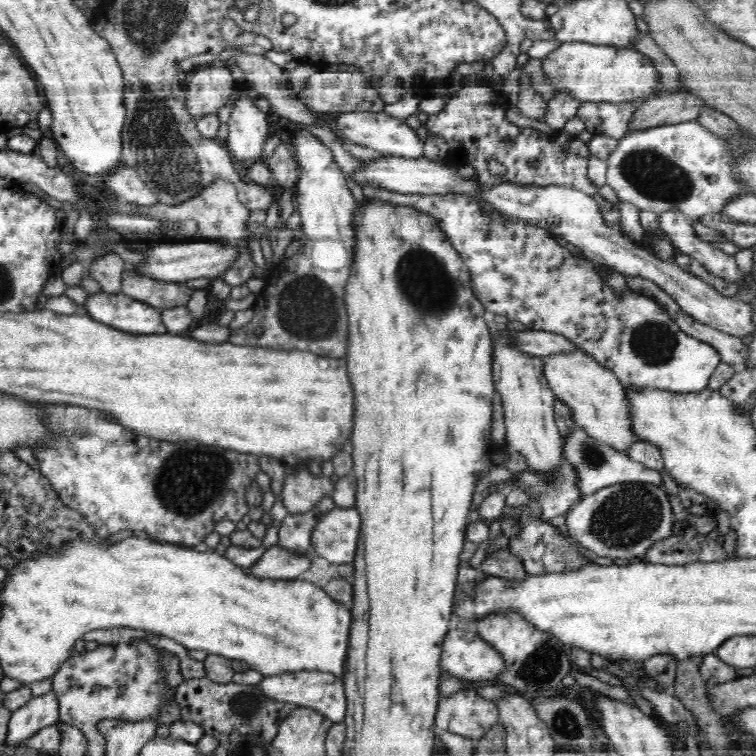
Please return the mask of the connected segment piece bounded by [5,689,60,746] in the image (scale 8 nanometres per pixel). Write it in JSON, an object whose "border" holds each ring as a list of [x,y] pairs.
{"border":[[[52,689],[45,695],[32,697],[24,706],[13,711],[8,724],[10,732],[5,744],[9,746],[22,744],[41,729],[58,722],[60,722],[58,693]]]}

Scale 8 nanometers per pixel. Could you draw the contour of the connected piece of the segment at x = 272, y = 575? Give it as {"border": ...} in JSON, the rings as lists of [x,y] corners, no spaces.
{"border":[[[277,544],[265,549],[245,572],[253,579],[290,580],[306,572],[310,564],[312,561],[308,554],[296,555]]]}

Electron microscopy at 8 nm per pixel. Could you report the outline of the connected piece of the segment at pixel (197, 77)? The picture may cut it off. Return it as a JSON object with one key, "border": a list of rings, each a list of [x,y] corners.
{"border":[[[198,66],[185,74],[186,111],[194,121],[216,114],[232,101],[235,79],[228,66]]]}

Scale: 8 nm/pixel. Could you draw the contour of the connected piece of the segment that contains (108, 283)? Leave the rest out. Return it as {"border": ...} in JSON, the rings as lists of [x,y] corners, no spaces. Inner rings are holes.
{"border":[[[113,253],[86,264],[86,271],[101,286],[104,292],[121,292],[120,275],[126,262]],[[89,265],[89,267],[87,267]]]}

